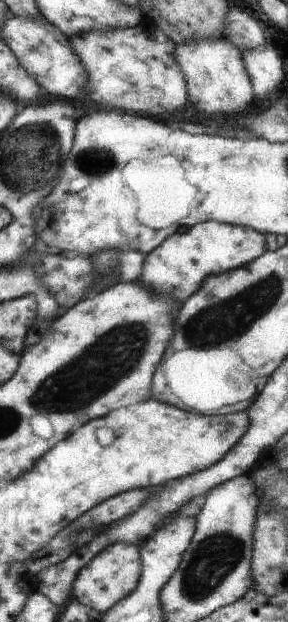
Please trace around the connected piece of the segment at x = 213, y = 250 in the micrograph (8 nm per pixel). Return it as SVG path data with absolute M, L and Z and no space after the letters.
M204 221L168 235L160 246L145 255L142 274L136 283L184 302L201 288L206 277L213 277L218 272L225 273L228 268L232 270L248 265L266 251L266 235L257 230L242 225Z

